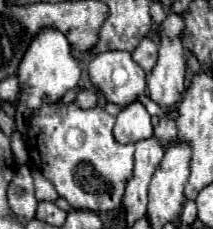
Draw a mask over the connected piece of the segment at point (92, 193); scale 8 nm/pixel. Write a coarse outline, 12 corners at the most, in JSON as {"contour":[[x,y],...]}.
{"contour":[[42,104],[28,152],[72,208],[108,212],[134,144],[98,106]]}

